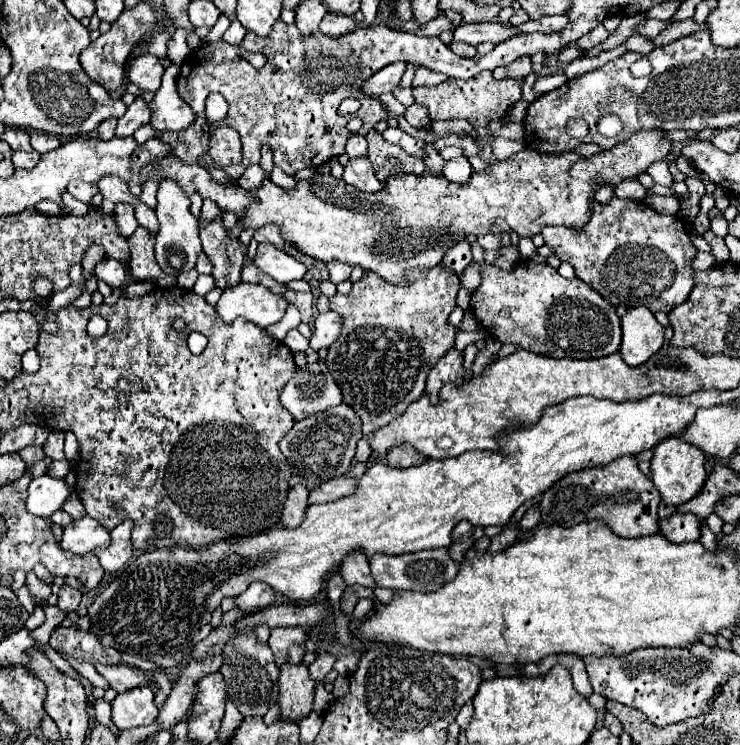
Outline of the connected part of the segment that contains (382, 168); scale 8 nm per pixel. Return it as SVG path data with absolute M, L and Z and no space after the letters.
M371 132L367 136L369 142L369 160L373 162L375 176L385 182L391 174L423 174L425 164L413 156L409 156L403 148L383 140L379 132Z

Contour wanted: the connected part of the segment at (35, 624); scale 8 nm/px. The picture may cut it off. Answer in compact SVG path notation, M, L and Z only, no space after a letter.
M37 606L37 608L35 608L35 612L29 616L29 620L25 622L25 628L27 628L27 630L35 630L35 628L39 628L43 622L45 622L43 606Z

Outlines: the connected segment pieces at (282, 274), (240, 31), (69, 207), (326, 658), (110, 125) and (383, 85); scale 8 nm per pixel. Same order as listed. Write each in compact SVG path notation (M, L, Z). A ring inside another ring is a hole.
M259 244L253 262L261 272L269 274L281 284L287 284L291 280L301 280L307 272L307 268L299 260L287 256L283 250L277 250L273 244Z
M233 18L231 26L225 30L225 34L223 34L221 40L227 42L227 44L231 44L231 46L239 46L241 40L245 38L245 34L247 34L247 30L237 22L237 18Z
M69 192L63 194L63 204L65 204L65 210L67 210L69 214L73 214L73 216L85 216L85 214L89 212L89 208L91 208L89 204L75 200Z
M319 654L319 656L315 658L315 662L309 666L309 676L311 676L311 680L317 682L317 684L323 682L323 678L331 672L333 664L335 664L335 656L333 656L333 654Z
M107 118L107 120L103 120L103 122L99 124L99 128L97 128L99 138L111 140L111 138L115 136L115 126L117 126L117 118Z
M395 62L395 64L381 68L363 84L363 92L373 98L377 98L385 92L391 92L395 86L399 86L399 80L401 80L405 68L407 68L407 62Z

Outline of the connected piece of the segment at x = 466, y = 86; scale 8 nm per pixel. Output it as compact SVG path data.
M481 72L469 80L449 78L439 86L421 86L413 88L413 98L429 110L431 120L459 120L465 118L477 130L477 142L491 142L487 124L491 120L503 118L511 106L521 98L521 88L525 80L495 80L491 72Z

